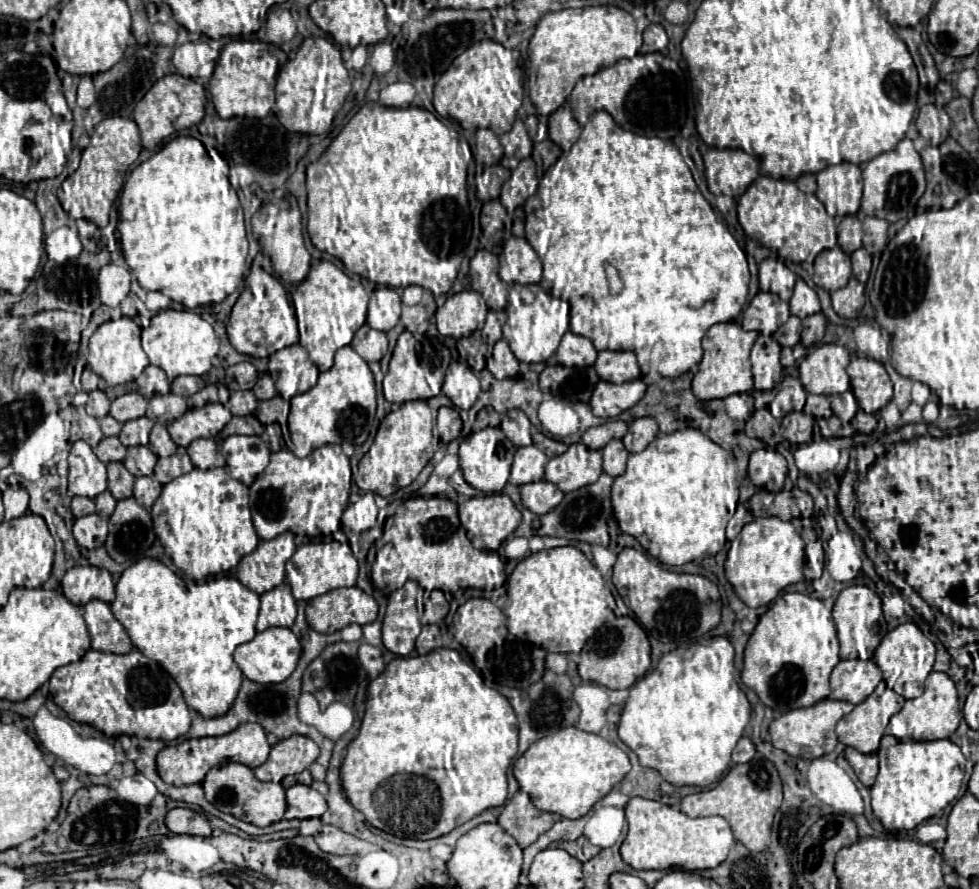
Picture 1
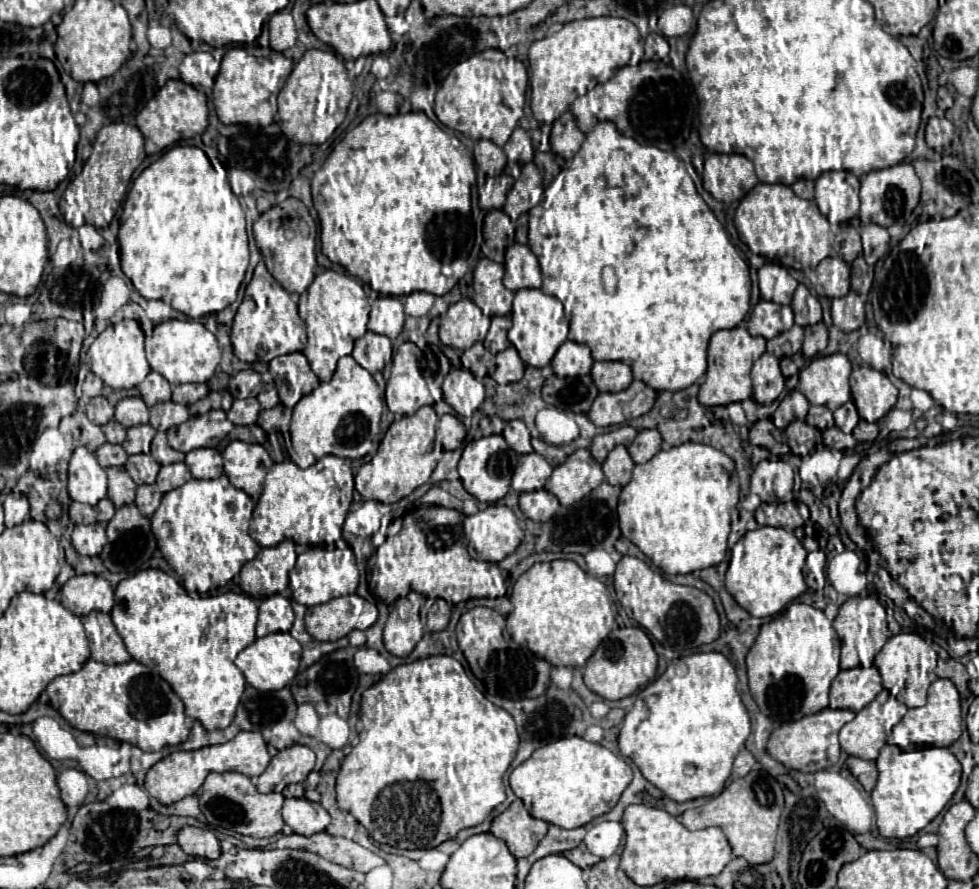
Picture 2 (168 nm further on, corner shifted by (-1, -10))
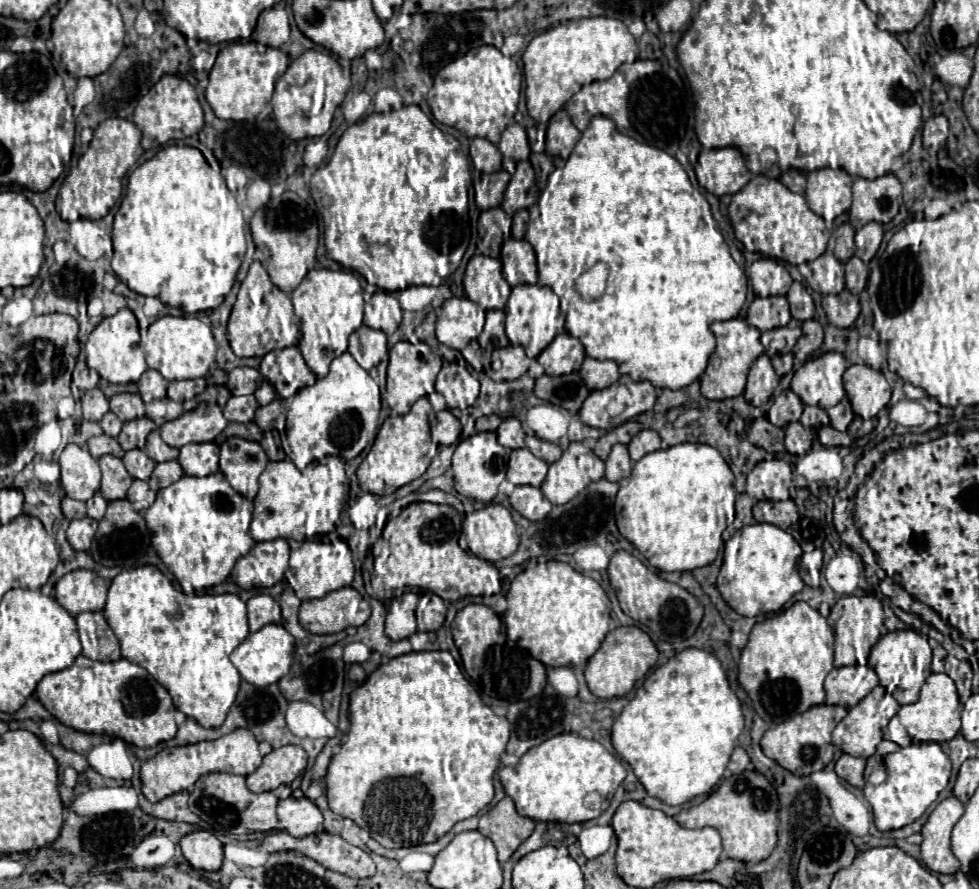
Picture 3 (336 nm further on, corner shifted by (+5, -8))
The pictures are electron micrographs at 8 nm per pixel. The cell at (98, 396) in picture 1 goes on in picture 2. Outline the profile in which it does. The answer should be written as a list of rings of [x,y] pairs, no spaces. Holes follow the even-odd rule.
[[[92,397],[86,407],[88,419],[96,425],[106,425],[114,417],[114,407],[106,401],[106,397]]]

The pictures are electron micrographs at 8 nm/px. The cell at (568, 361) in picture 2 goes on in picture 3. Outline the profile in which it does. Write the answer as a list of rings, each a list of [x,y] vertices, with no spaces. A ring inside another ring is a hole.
[[[560,333],[552,341],[552,345],[548,345],[548,349],[544,349],[540,357],[536,357],[536,361],[544,367],[546,375],[566,375],[578,371],[584,357],[586,353],[582,343],[570,333]]]

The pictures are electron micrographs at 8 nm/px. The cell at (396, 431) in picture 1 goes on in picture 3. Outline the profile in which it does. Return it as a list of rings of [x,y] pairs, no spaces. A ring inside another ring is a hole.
[[[422,397],[420,401],[416,401],[416,405],[412,405],[410,413],[390,415],[382,423],[368,457],[360,463],[356,471],[358,485],[362,491],[374,493],[374,495],[390,495],[398,487],[424,475],[424,471],[428,469],[432,461],[428,457],[428,447],[431,441],[428,411],[430,411],[428,397]]]

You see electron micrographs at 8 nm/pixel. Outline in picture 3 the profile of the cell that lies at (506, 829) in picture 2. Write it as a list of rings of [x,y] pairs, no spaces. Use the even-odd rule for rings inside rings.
[[[504,797],[486,815],[480,817],[478,831],[492,839],[498,851],[498,861],[504,863],[516,851],[516,847],[530,837],[534,827],[536,821],[518,815],[512,799]]]

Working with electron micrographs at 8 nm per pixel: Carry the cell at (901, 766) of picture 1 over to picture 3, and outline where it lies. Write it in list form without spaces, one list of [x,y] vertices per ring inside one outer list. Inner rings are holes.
[[[882,740],[876,752],[867,759],[865,777],[864,797],[872,805],[876,827],[880,831],[892,831],[916,821],[936,801],[938,793],[946,789],[950,779],[950,759],[939,743],[916,743],[900,747],[892,741]],[[874,760],[882,762],[887,771],[886,781],[877,785],[868,782],[871,773],[880,768],[874,767]]]

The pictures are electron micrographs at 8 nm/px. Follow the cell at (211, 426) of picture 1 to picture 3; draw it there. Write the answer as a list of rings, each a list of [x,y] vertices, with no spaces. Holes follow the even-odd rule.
[[[200,403],[194,411],[182,413],[176,421],[166,421],[158,431],[170,447],[180,449],[186,443],[214,441],[226,425],[228,421],[218,405]]]

